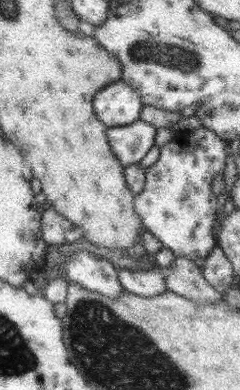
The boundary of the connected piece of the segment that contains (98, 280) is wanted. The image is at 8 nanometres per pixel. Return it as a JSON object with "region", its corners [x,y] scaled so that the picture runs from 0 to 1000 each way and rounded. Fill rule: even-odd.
{"region":[[[317,644],[271,679],[267,697],[283,723],[333,728],[342,738],[413,749],[467,769],[492,764],[513,746],[467,674],[371,644]]]}

